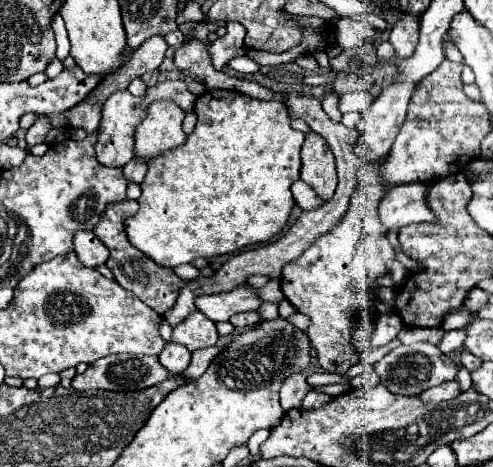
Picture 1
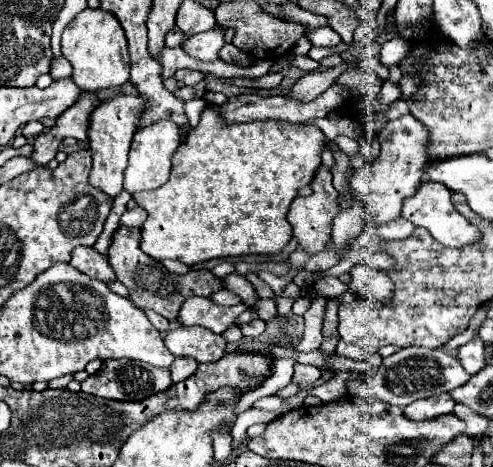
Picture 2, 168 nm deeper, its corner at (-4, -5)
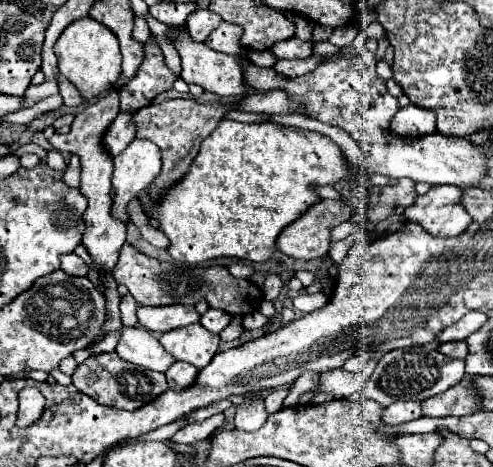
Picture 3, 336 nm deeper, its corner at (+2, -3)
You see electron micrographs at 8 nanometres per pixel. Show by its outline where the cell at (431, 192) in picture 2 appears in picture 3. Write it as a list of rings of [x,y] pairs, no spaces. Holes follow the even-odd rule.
[[[431,186],[427,194],[419,196],[413,206],[405,208],[403,214],[409,222],[421,224],[429,234],[437,238],[459,238],[471,226],[471,216],[461,206],[461,190],[455,186]]]

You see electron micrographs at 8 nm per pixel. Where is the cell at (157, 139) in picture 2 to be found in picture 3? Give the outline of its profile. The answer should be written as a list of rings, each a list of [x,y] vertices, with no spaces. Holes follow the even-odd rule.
[[[135,138],[113,162],[113,216],[129,222],[127,202],[145,190],[161,172],[161,150],[147,138]]]

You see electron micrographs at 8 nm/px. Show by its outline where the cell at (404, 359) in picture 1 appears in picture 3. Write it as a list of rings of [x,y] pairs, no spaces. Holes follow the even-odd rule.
[[[409,346],[405,350],[393,350],[383,354],[371,378],[365,382],[363,398],[375,400],[381,406],[389,406],[397,400],[425,400],[435,394],[445,392],[461,382],[465,376],[465,362],[453,360],[441,354],[439,350],[431,350],[425,346]]]

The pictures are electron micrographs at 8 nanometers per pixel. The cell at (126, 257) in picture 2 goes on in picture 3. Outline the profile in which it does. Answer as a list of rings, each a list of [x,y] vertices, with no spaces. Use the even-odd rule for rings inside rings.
[[[125,242],[119,250],[117,266],[113,268],[117,284],[125,284],[141,306],[167,306],[167,304],[197,304],[207,300],[211,308],[219,308],[231,316],[245,316],[259,308],[263,292],[247,280],[239,280],[223,266],[187,266],[175,262],[159,262],[141,254],[135,246]]]

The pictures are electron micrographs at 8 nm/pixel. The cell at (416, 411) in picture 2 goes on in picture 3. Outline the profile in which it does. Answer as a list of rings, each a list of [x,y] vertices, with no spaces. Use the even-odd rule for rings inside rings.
[[[393,402],[383,410],[385,424],[405,424],[421,418],[421,402]]]

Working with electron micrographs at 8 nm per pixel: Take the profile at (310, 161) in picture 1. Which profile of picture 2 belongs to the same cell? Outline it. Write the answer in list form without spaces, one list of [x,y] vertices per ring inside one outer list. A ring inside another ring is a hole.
[[[321,166],[315,180],[311,182],[311,188],[313,188],[313,194],[307,196],[307,198],[295,198],[293,204],[291,204],[291,210],[289,210],[289,224],[293,228],[293,236],[297,238],[299,246],[307,252],[307,254],[317,254],[317,252],[323,252],[325,246],[327,246],[327,240],[331,236],[331,222],[333,218],[339,214],[339,192],[333,188],[331,184],[331,172]]]

